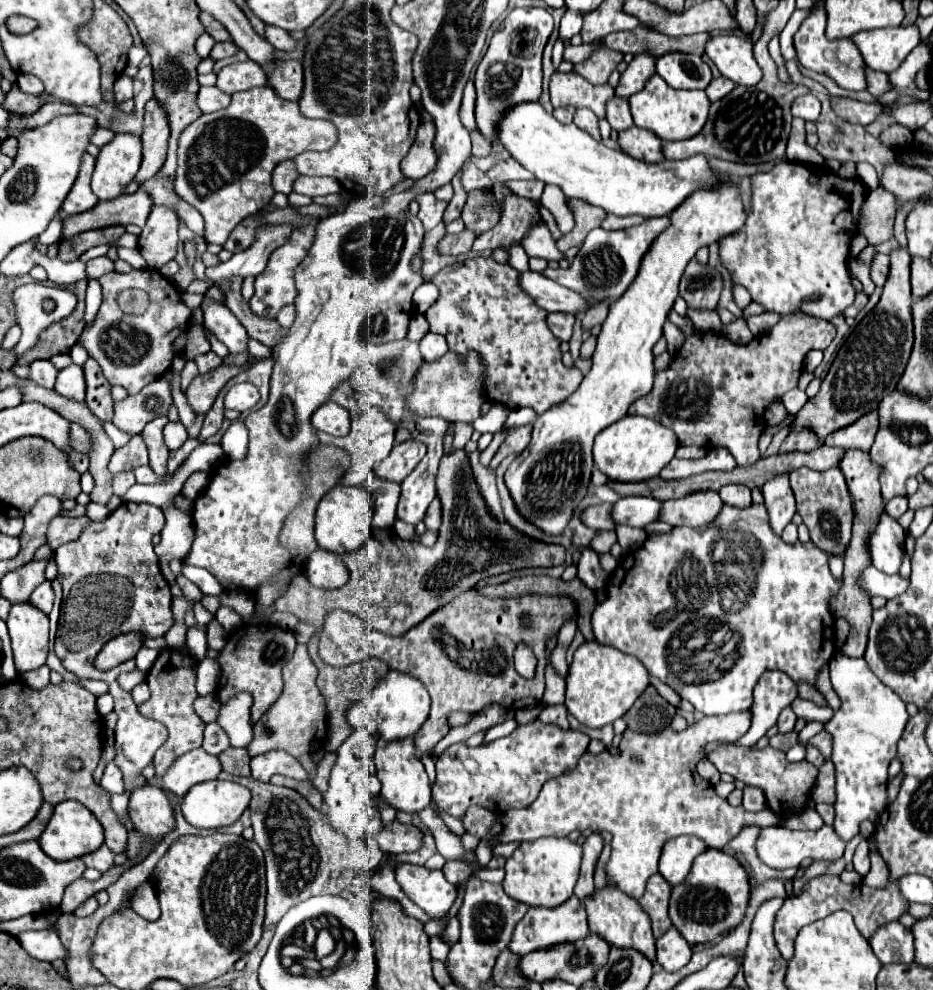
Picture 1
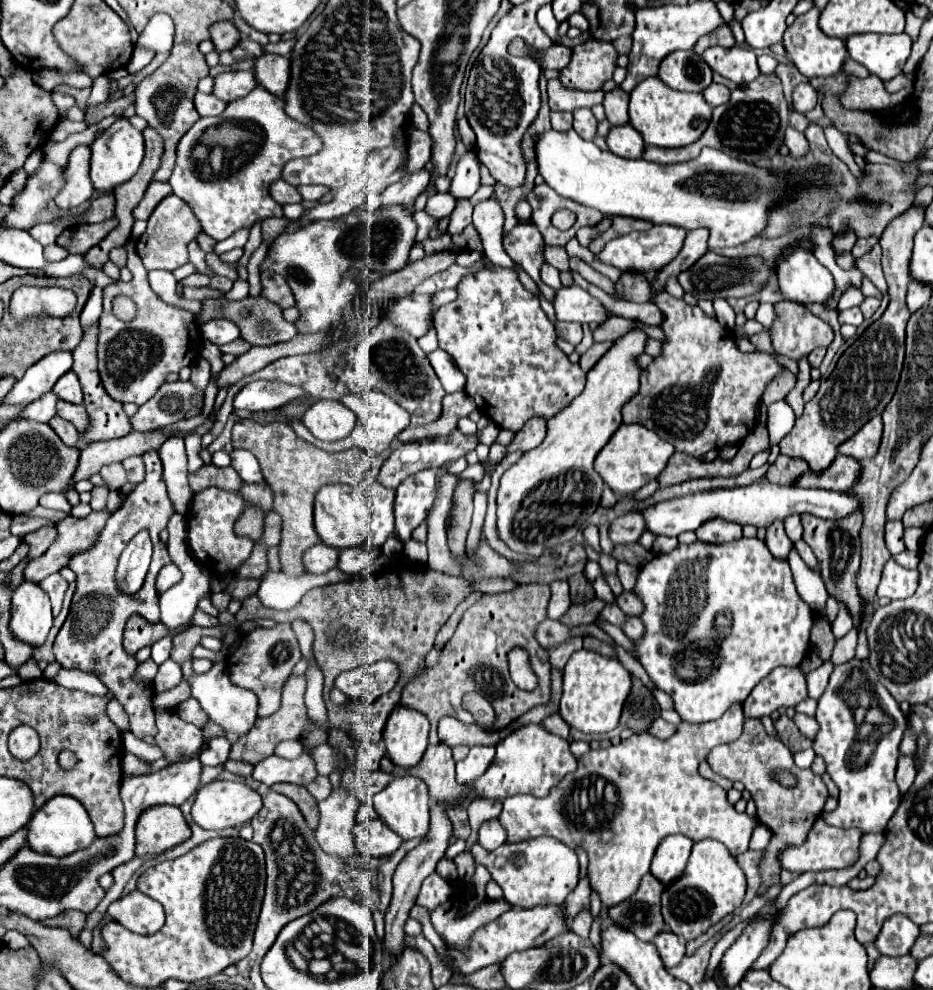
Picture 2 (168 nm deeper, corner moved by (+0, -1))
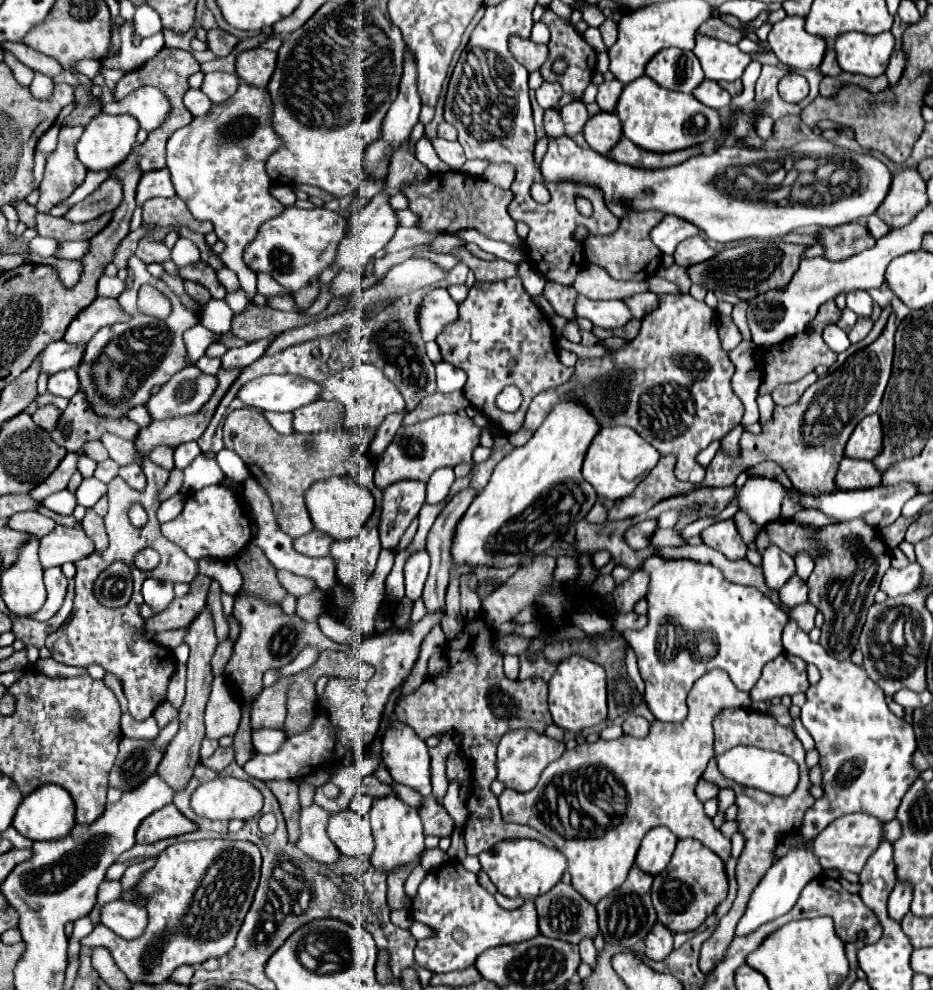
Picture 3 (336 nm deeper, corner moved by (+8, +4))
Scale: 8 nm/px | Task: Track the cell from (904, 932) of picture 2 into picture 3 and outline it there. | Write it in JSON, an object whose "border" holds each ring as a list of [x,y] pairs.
{"border":[[[898,882],[888,898],[888,916],[896,922],[902,922],[902,918],[910,912],[910,900],[912,900],[912,888],[908,884]]]}

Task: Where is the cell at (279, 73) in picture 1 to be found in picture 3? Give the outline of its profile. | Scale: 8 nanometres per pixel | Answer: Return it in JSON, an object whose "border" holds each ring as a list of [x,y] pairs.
{"border":[[[254,48],[238,54],[236,74],[246,84],[266,88],[272,78],[274,66],[276,66],[276,52],[266,48]]]}

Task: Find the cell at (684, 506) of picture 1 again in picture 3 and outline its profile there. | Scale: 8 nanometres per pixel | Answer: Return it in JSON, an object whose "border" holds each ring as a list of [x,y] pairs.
{"border":[[[732,518],[708,526],[700,536],[702,536],[702,542],[706,546],[722,552],[730,560],[738,560],[738,558],[746,556],[744,540],[740,538],[740,534],[738,534],[736,524],[734,524]]]}

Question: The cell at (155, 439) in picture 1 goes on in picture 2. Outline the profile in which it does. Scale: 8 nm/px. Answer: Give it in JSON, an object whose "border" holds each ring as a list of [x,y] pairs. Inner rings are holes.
{"border":[[[150,451],[148,455],[142,457],[146,465],[146,481],[136,485],[124,499],[122,507],[108,517],[108,523],[96,541],[96,547],[78,553],[70,559],[68,567],[76,573],[76,593],[72,599],[72,609],[62,625],[56,641],[54,641],[54,655],[56,661],[66,667],[66,669],[80,669],[86,673],[94,673],[110,691],[112,695],[124,705],[128,717],[130,717],[130,731],[142,739],[146,735],[156,735],[156,723],[154,723],[154,685],[152,681],[136,681],[134,673],[138,667],[138,661],[134,661],[132,655],[124,653],[122,647],[122,631],[132,615],[142,615],[150,623],[160,621],[160,609],[156,601],[156,575],[158,571],[168,565],[172,559],[168,555],[166,543],[160,541],[158,533],[166,529],[168,519],[174,513],[174,505],[166,493],[166,483],[162,479],[160,471],[160,457],[156,451]],[[142,529],[150,531],[150,539],[154,545],[151,563],[144,580],[142,591],[138,591],[134,597],[130,595],[120,595],[114,587],[114,569],[116,569],[116,559],[120,557],[120,551],[124,551],[126,543]]]}

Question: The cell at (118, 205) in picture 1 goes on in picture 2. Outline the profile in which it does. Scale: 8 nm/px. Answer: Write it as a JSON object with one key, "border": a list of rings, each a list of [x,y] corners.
{"border":[[[152,181],[144,199],[140,201],[140,205],[136,207],[136,213],[134,213],[134,219],[148,219],[150,213],[154,211],[154,207],[172,193],[172,187],[168,183],[160,183],[160,181]]]}

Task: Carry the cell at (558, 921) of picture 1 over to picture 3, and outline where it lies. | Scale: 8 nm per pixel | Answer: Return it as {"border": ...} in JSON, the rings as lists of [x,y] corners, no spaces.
{"border":[[[448,862],[438,872],[430,872],[418,886],[418,894],[412,902],[412,916],[436,930],[436,936],[420,940],[414,956],[416,964],[430,972],[452,972],[472,966],[488,948],[500,944],[516,944],[538,936],[538,916],[532,900],[516,910],[504,910],[496,904],[494,896],[488,894],[476,880],[476,874],[468,872],[460,862]]]}

